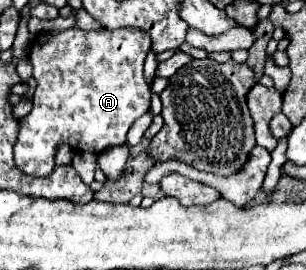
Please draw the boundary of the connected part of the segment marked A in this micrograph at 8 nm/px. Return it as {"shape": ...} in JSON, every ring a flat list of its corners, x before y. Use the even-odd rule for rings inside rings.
{"shape":[[71,27,63,33,35,37,29,61,37,87,31,97,31,113,19,119,17,167,27,175,45,177,55,167,53,157,61,143,89,153,125,143,133,121,147,113,151,105,151,87,143,79,143,61,149,51,151,37,141,29,83,31]]}

